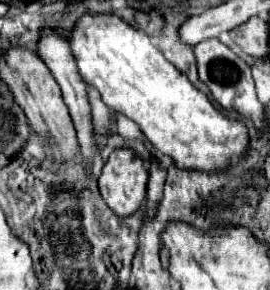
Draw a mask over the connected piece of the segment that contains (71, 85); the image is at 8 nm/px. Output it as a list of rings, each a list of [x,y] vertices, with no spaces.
[[[45,30],[43,38],[39,40],[39,56],[43,58],[43,62],[47,64],[47,68],[51,70],[53,78],[57,80],[57,84],[61,86],[61,92],[63,92],[63,100],[69,108],[69,114],[75,122],[75,130],[77,130],[77,138],[79,138],[79,144],[83,146],[83,156],[87,160],[91,160],[95,156],[95,150],[93,150],[93,134],[91,134],[91,116],[89,116],[89,102],[87,102],[87,92],[85,92],[85,82],[81,80],[79,72],[77,72],[77,66],[75,66],[75,60],[73,60],[73,52],[69,48],[69,42],[63,40],[59,34],[51,32],[51,30]]]

